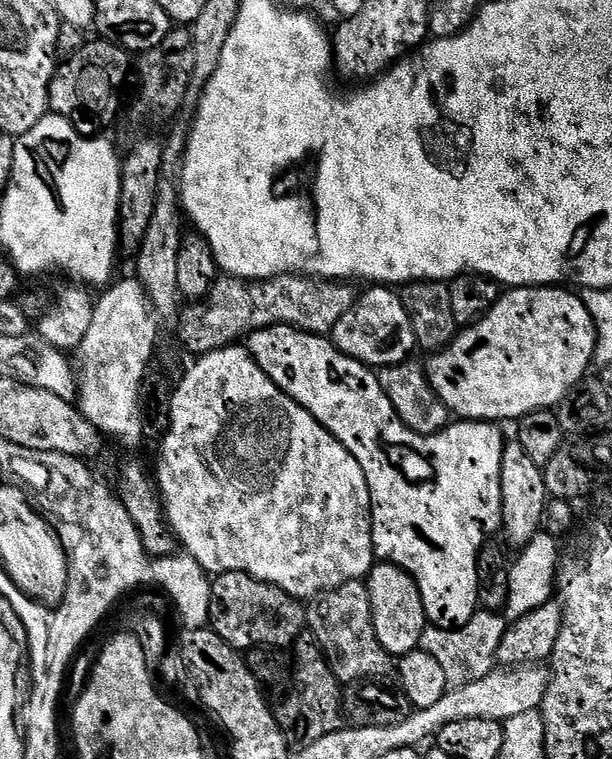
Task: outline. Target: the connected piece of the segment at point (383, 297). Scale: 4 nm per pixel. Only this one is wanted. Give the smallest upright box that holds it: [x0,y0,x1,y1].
[330,286,412,370]

